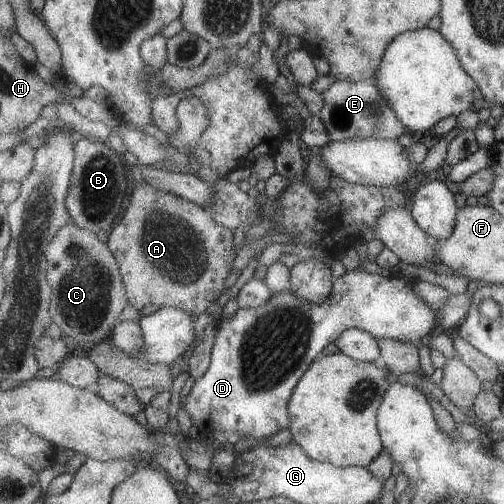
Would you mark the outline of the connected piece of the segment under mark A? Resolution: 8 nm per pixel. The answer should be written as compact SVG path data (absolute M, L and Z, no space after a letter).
M139 179L126 213L113 226L107 240L108 247L119 261L129 302L138 312L153 304L159 309L181 306L196 316L205 312L213 302L222 302L225 280L237 260L233 242L233 230L217 222L204 207L172 192L159 190L143 179Z

